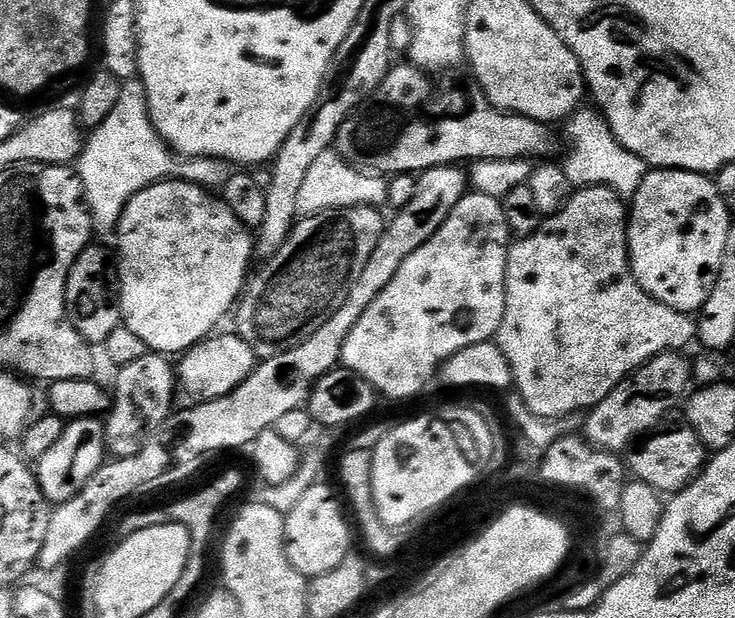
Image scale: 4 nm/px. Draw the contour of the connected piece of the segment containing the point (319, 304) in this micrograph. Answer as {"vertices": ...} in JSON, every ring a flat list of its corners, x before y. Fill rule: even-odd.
{"vertices":[[339,208,333,212,319,212,313,216,303,217,293,227,290,235,286,238,286,242,282,246,282,250,278,250,278,254,274,254,268,260,263,261,260,273,253,275,247,281,246,287,234,309,234,317,236,316,236,328,234,328,235,335,242,338,242,342,246,342,246,346,250,346,250,350,254,352,256,357,260,360,269,360,275,356,280,356,284,352,289,352,294,346,298,346,303,340,309,340,318,329,331,318,332,313,336,311,338,305,341,303,342,297,354,275,354,273,363,266,366,258,370,258,370,254,374,250,374,246,378,246,378,238,384,232,386,223,385,217,380,217,381,213,374,208]]}

